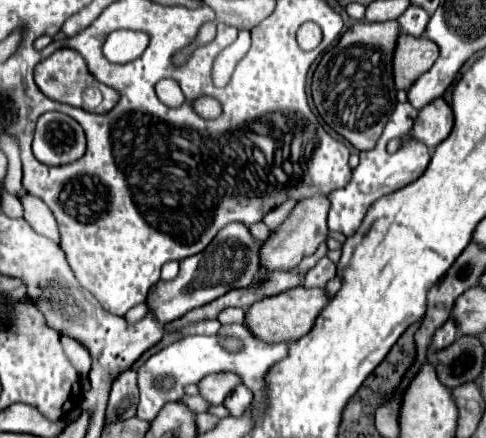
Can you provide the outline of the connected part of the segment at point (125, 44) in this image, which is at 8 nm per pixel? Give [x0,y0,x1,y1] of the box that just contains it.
[103,30,149,64]

